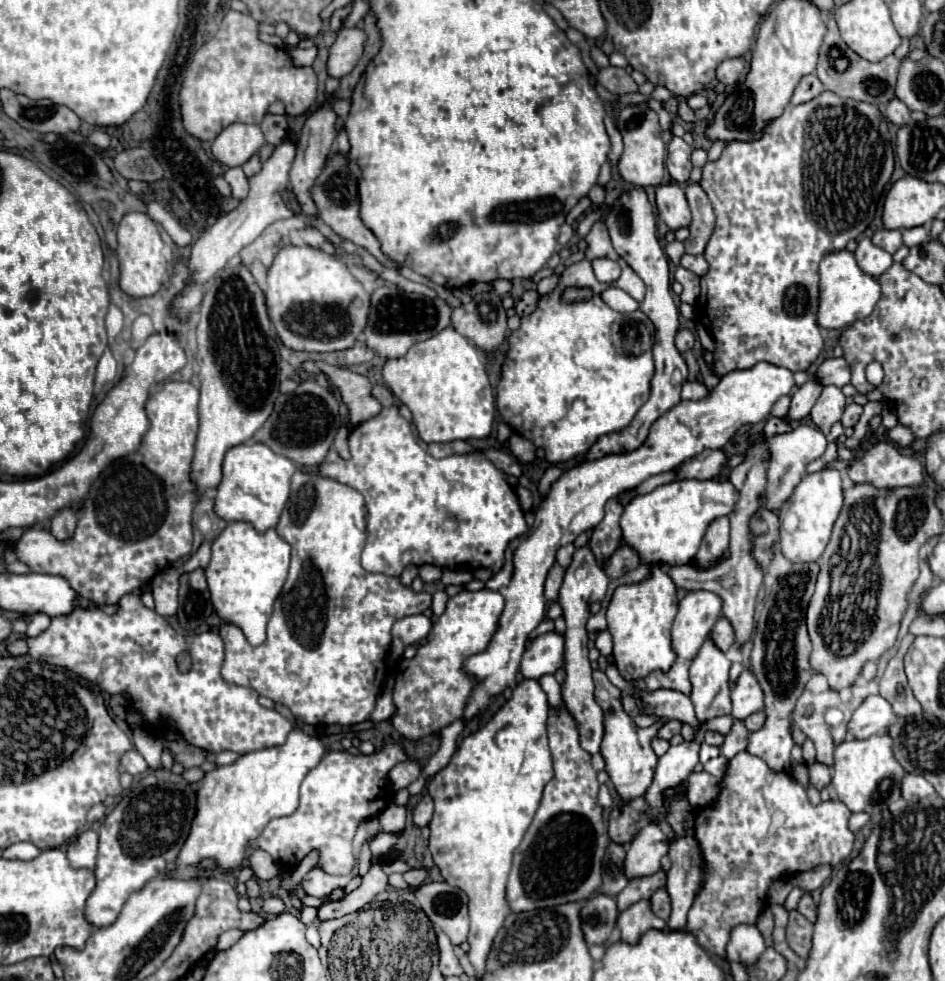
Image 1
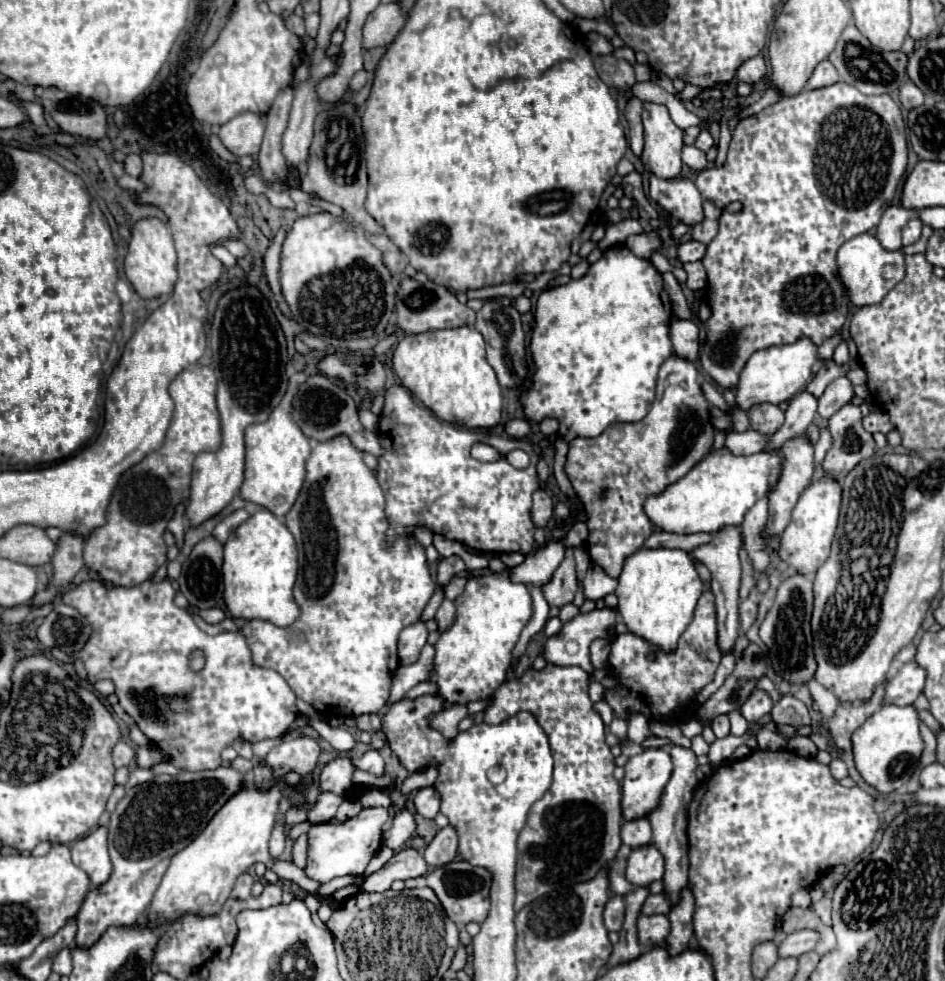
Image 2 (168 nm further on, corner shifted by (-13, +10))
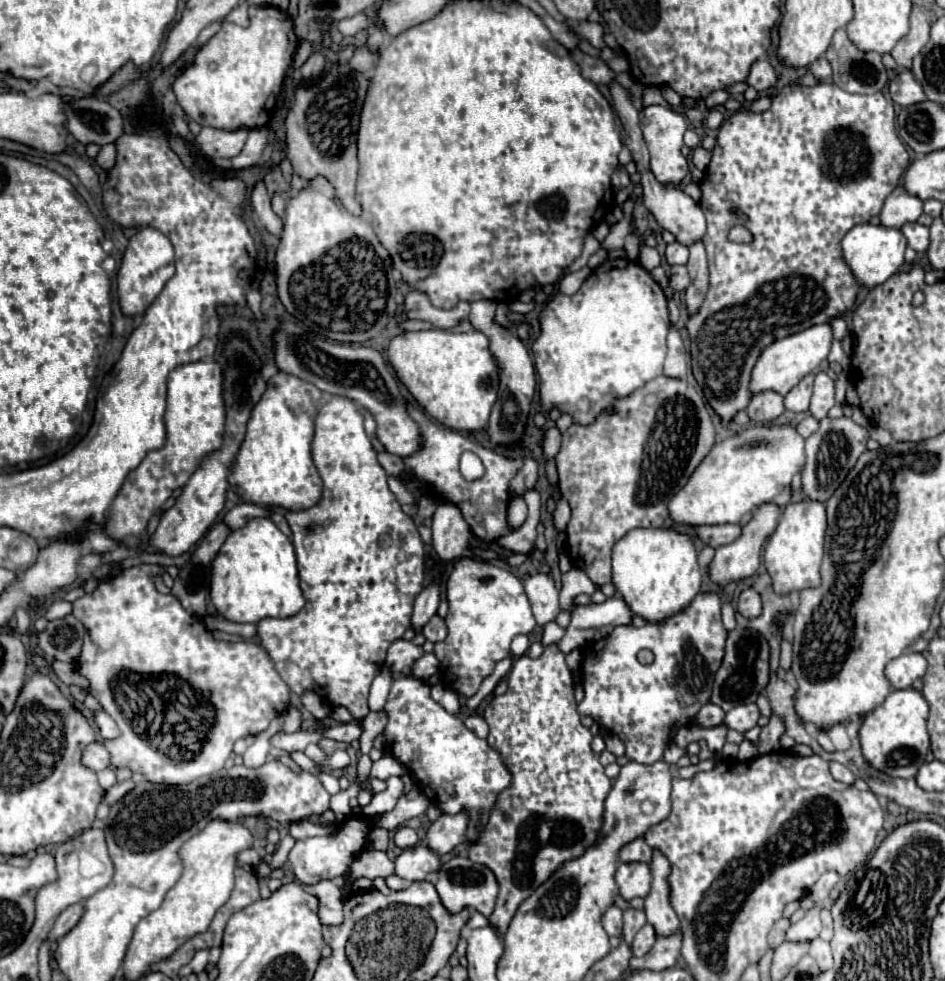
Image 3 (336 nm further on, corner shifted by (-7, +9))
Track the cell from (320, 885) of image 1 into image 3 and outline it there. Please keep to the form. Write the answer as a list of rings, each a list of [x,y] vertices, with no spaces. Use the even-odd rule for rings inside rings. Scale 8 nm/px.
[[[349,817],[343,823],[343,827],[337,831],[337,835],[307,837],[297,841],[289,853],[289,865],[295,873],[295,879],[305,885],[313,885],[323,879],[341,877],[347,871],[347,867],[353,863],[353,859],[359,855],[359,851],[367,847],[369,831],[371,831],[371,825],[363,817]]]

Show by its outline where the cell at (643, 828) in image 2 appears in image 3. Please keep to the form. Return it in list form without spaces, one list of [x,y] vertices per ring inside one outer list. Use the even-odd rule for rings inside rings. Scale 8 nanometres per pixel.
[[[635,839],[621,849],[619,859],[621,863],[651,863],[651,853],[653,851],[645,843],[645,839]]]

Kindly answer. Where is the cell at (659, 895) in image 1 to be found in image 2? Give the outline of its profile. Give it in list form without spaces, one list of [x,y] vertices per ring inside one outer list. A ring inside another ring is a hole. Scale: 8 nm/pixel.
[[[665,892],[661,894],[649,894],[641,912],[643,914],[667,914],[671,910],[671,904],[669,904],[669,898]]]

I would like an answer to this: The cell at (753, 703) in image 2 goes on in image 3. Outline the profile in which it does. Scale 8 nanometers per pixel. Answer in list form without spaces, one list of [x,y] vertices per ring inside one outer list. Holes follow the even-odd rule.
[[[751,703],[751,705],[737,705],[735,709],[731,709],[725,715],[723,723],[727,725],[727,729],[745,733],[757,725],[757,719],[759,719],[759,709],[755,703]]]

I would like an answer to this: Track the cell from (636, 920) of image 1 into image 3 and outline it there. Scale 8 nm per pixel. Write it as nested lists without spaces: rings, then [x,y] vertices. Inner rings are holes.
[[[647,923],[647,925],[643,925],[643,927],[639,929],[639,933],[637,933],[635,939],[633,939],[633,945],[631,945],[633,955],[635,955],[635,957],[643,957],[645,953],[651,951],[653,945],[655,945],[655,931],[653,931],[653,927]]]

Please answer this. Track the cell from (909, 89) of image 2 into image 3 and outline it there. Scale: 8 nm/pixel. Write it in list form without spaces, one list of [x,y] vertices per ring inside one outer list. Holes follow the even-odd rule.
[[[901,71],[891,81],[889,83],[889,93],[891,93],[891,99],[901,107],[921,103],[921,101],[927,99],[925,93],[923,93],[923,87],[919,85],[919,81],[915,81],[915,75],[911,71]]]

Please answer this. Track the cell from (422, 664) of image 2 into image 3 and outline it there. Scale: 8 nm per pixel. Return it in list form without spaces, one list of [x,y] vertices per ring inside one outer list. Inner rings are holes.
[[[425,653],[413,665],[413,677],[417,677],[417,679],[427,679],[427,677],[431,677],[437,671],[439,671],[439,661],[437,661],[437,657],[433,653]]]

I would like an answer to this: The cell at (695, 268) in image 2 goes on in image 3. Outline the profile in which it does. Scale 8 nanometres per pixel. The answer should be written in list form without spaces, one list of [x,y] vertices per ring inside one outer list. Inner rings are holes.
[[[675,265],[671,267],[671,275],[669,275],[669,285],[665,287],[665,293],[667,297],[677,293],[677,291],[683,291],[687,289],[689,285],[689,275],[687,275],[687,269],[683,265]]]

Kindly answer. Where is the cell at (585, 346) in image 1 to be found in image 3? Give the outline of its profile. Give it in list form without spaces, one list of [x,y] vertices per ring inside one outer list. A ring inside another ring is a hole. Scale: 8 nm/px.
[[[607,259],[585,279],[575,295],[555,293],[541,313],[541,335],[533,343],[533,357],[539,373],[543,407],[547,411],[557,407],[563,413],[571,413],[579,425],[593,423],[593,419],[603,409],[609,409],[615,399],[631,395],[635,389],[663,373],[667,333],[667,299],[649,271],[633,261]]]

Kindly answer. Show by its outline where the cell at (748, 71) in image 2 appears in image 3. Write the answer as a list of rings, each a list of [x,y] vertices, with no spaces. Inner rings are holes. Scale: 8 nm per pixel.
[[[759,59],[757,63],[753,63],[751,67],[751,73],[749,73],[749,79],[747,79],[747,85],[755,87],[757,91],[767,91],[769,87],[773,87],[777,83],[779,75],[777,71],[763,59]]]

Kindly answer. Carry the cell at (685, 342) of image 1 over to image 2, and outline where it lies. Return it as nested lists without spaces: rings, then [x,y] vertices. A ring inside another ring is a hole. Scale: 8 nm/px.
[[[675,320],[671,324],[671,342],[675,354],[695,360],[699,352],[699,326],[691,320]]]

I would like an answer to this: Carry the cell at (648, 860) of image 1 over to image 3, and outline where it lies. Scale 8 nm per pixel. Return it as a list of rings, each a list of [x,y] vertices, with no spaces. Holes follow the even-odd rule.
[[[621,863],[615,871],[615,883],[619,887],[619,895],[625,899],[625,901],[631,901],[635,897],[647,897],[649,889],[651,889],[651,869],[649,865],[645,863]]]

